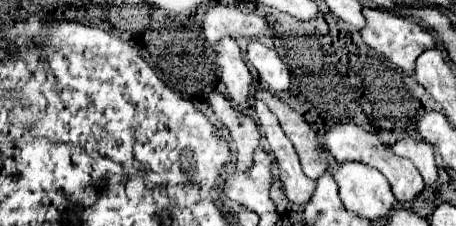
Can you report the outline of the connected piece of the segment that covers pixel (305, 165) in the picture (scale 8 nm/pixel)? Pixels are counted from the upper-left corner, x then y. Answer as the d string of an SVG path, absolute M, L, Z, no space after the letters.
M256 89L254 97L264 101L270 107L270 111L278 117L280 127L284 129L286 137L292 141L292 145L300 157L302 169L310 179L318 179L324 171L330 171L334 157L324 151L324 147L320 145L320 141L316 137L316 131L308 125L308 121L302 115L298 115L278 95L272 95L264 89Z

